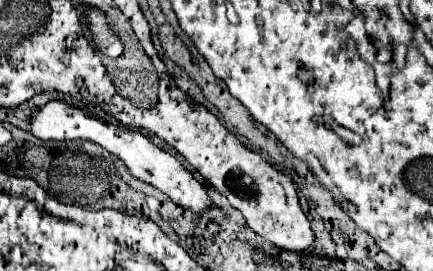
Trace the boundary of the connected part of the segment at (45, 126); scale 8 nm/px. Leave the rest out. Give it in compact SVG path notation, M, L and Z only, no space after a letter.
M50 101L32 117L32 135L36 135L42 141L50 141L50 139L60 139L60 141L86 139L86 141L92 141L92 143L100 145L102 149L106 149L108 153L116 155L134 177L138 177L144 183L150 183L152 187L160 189L162 193L166 193L176 205L190 209L192 213L204 213L204 211L212 209L212 199L208 197L206 187L202 183L198 183L194 179L194 175L174 155L156 147L140 131L132 131L132 129L124 129L120 125L104 123L100 119L86 115L80 109L70 107L64 101Z

